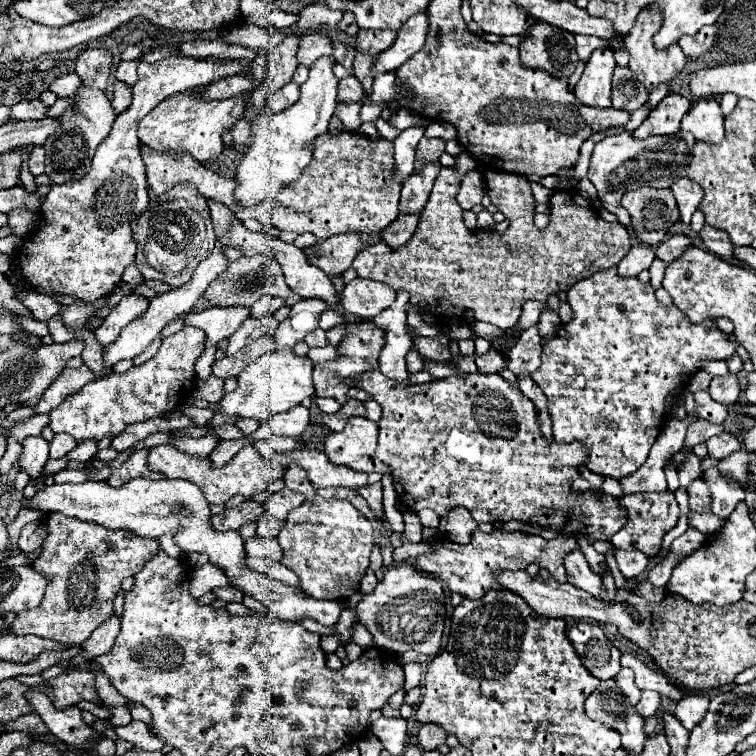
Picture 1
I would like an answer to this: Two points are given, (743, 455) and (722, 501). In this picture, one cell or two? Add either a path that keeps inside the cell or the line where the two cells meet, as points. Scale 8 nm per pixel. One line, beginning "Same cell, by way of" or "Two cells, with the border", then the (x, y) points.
Two cells, with the border (704, 471), (710, 467), (715, 467), (725, 475), (736, 477), (745, 486)

